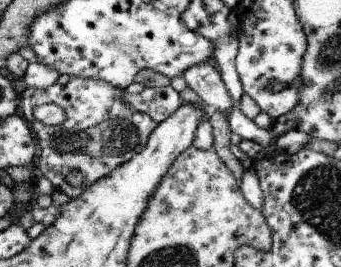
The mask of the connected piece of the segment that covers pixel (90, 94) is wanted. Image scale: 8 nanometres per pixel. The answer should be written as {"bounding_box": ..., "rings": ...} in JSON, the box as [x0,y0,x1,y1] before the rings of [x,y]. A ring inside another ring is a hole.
{"bounding_box":[19,74,157,199],"rings":[[[61,74],[55,85],[46,88],[25,88],[19,95],[19,107],[25,121],[30,121],[31,129],[37,135],[41,147],[37,176],[43,176],[53,184],[56,190],[65,193],[71,199],[79,197],[87,187],[107,177],[113,169],[131,161],[139,155],[148,137],[157,127],[149,115],[139,113],[123,101],[121,89],[115,89],[101,79]],[[47,104],[57,104],[65,121],[61,125],[49,127],[35,120],[33,109]],[[70,169],[81,171],[85,181],[79,187],[71,187],[65,179]]]}

